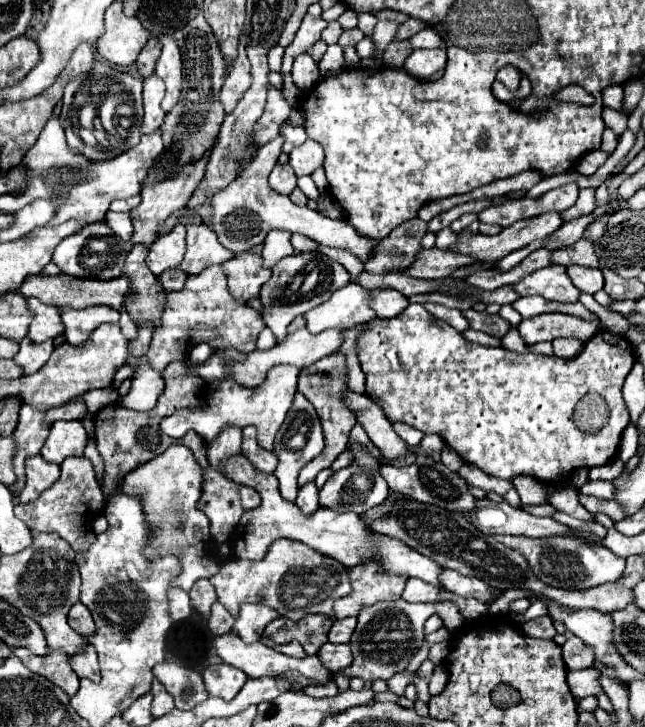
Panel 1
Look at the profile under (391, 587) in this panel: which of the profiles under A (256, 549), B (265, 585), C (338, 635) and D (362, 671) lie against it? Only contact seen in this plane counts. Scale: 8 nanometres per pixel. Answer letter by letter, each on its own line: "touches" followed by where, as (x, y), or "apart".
A: touches (379, 570)
B: touches (345, 595)
C: touches (346, 617)
D: touches (376, 602)

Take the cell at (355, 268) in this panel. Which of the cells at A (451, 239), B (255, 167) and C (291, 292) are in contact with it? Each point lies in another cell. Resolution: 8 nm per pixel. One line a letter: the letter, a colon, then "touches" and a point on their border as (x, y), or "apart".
A: apart
B: touches (343, 249)
C: touches (336, 261)

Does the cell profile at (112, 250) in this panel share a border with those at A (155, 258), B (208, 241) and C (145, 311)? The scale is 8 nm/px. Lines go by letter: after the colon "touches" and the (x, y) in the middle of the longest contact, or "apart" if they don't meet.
A: apart
B: apart
C: touches (125, 259)

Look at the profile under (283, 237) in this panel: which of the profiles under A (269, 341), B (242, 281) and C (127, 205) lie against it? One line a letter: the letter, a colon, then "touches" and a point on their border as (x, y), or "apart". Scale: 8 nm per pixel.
A: apart
B: touches (263, 262)
C: apart

